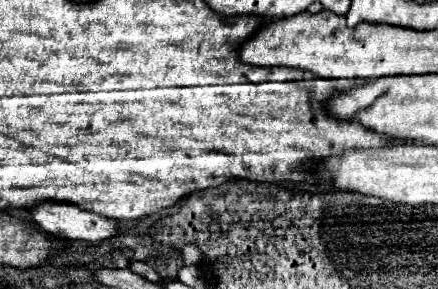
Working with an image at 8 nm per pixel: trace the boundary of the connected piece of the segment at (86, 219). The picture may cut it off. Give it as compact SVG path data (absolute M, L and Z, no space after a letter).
M41 204L29 214L39 228L59 238L103 242L119 232L117 220L85 212L73 204Z

